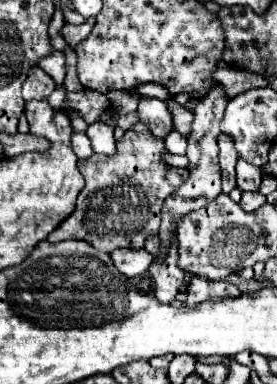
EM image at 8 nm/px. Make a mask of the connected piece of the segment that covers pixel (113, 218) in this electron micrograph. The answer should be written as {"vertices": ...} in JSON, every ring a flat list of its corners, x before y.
{"vertices":[[136,122,130,130,126,130,124,138,118,140,116,154,114,156,90,156,86,160,78,162,78,168,82,176,86,178,86,186,78,196,76,210,48,236,48,242,60,242,66,238,78,238,90,242,94,248,102,252,112,252,116,248,142,248,146,236,158,232,158,224,162,220,162,204,164,200,186,182,186,176,190,174,186,168,174,168,168,166,162,160,162,154,166,152,166,144,162,138,156,138,146,124]]}

